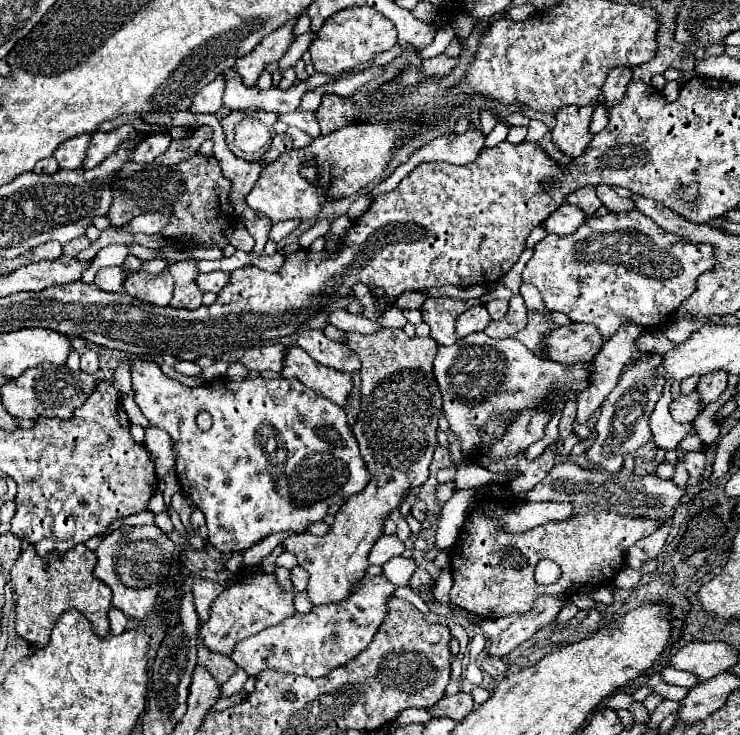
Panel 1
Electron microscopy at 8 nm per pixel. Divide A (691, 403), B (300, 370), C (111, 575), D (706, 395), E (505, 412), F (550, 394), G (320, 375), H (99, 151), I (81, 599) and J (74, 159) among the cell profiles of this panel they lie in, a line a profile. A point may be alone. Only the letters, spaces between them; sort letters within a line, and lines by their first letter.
A
B G
C
D
E F
H
I
J

